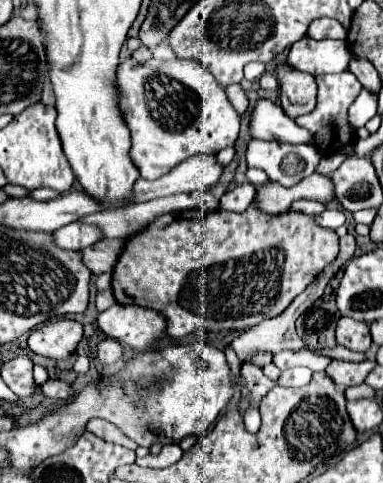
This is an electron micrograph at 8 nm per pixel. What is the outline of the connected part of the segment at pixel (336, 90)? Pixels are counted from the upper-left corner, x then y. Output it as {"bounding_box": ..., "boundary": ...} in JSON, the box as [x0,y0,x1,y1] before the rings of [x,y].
{"bounding_box":[295,70,363,156],"boundary":[[[349,70],[339,72],[339,74],[319,76],[317,84],[319,84],[319,96],[317,96],[315,110],[311,114],[305,114],[303,118],[295,118],[295,122],[315,134],[315,140],[317,140],[315,144],[317,144],[319,152],[327,156],[327,154],[335,154],[337,150],[341,150],[343,146],[347,146],[355,140],[355,130],[349,126],[349,120],[347,120],[347,108],[359,96],[363,86],[359,84],[357,76]]]}

